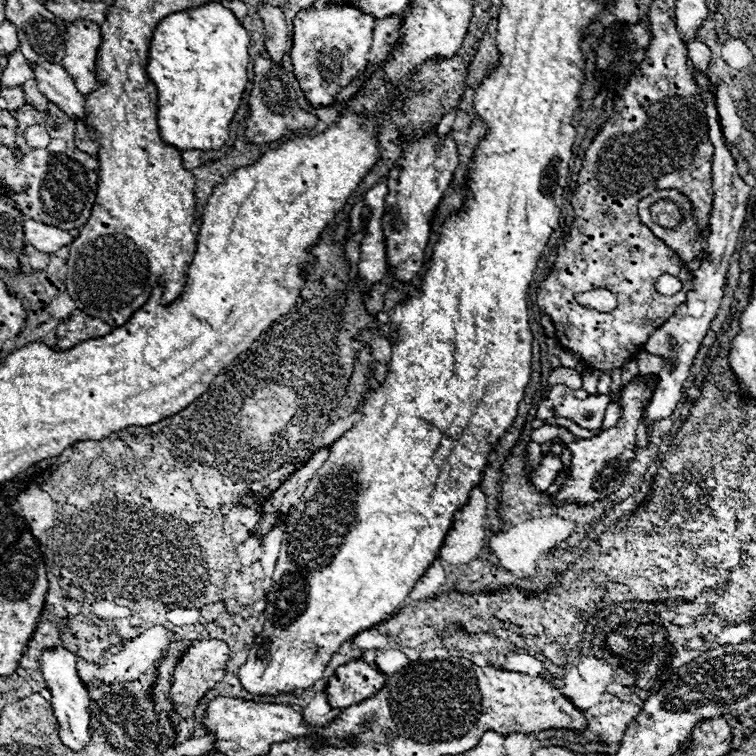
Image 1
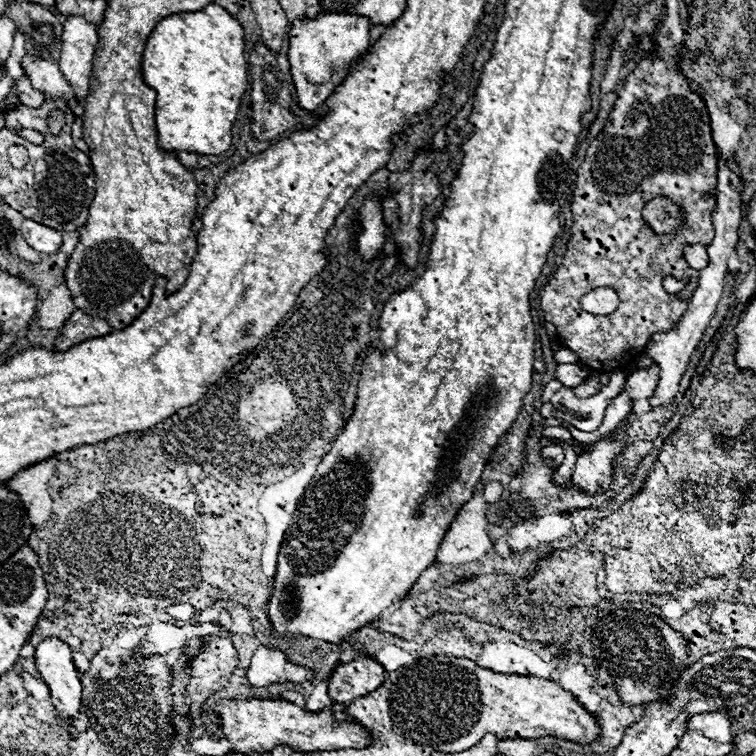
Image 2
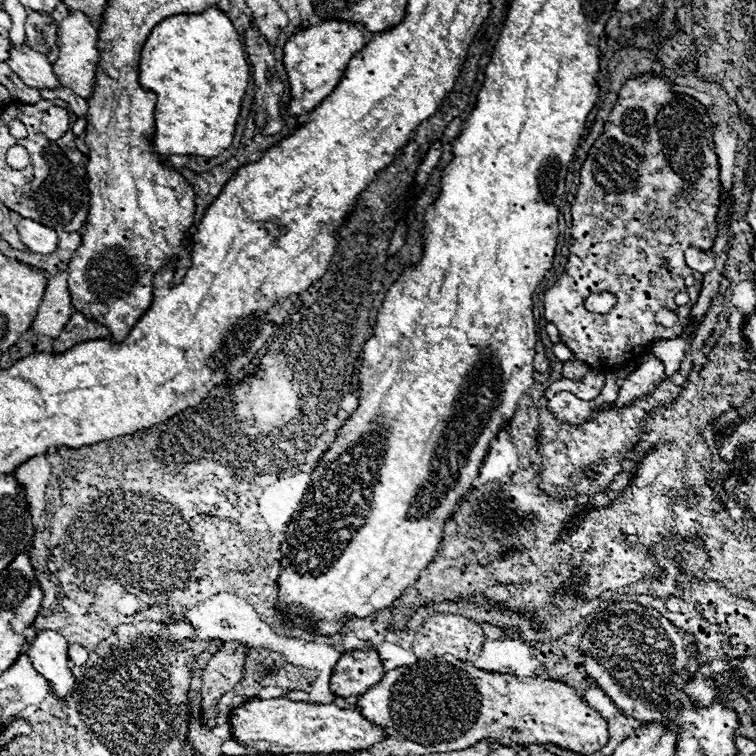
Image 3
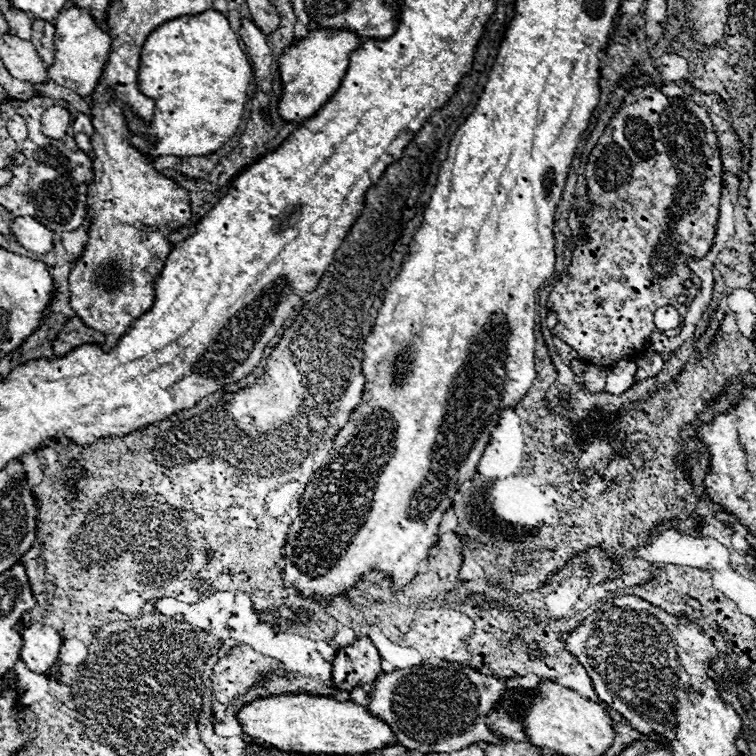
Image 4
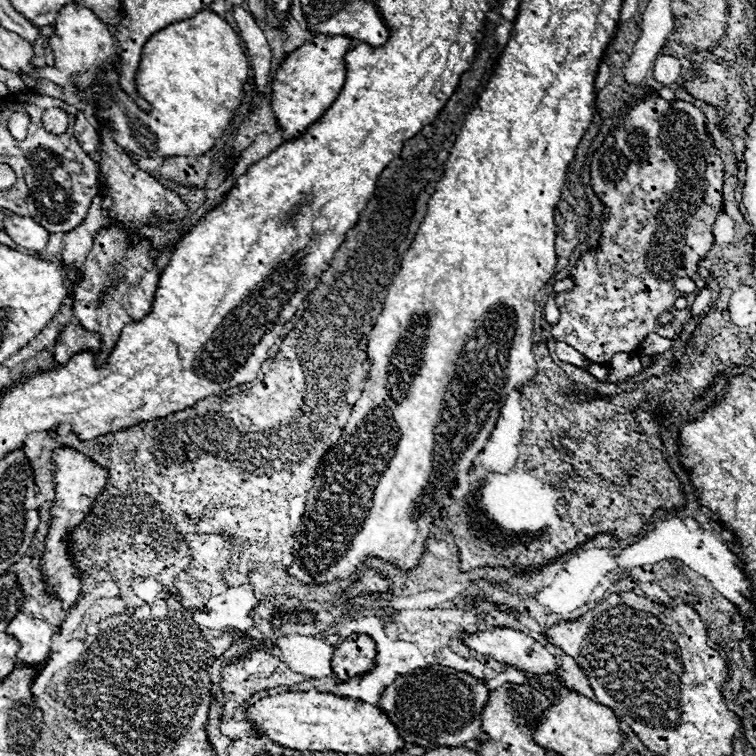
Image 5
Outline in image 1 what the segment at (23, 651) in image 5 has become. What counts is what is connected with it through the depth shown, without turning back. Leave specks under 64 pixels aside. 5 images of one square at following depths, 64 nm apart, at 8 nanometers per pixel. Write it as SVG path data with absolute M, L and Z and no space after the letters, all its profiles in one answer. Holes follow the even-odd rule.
M64 648L56 650L44 650L42 652L42 674L48 684L48 690L52 694L52 712L58 722L58 736L64 740L64 746L68 746L72 752L80 752L80 748L86 748L90 742L90 698L86 692L84 682L78 676L76 670L76 658Z

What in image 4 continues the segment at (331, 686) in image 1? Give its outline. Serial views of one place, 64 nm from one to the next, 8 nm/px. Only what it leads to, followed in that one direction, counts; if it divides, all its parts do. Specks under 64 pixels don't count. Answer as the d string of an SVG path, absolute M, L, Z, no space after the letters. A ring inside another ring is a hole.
M358 638L336 654L332 666L332 686L342 692L352 692L364 684L374 682L382 674L380 654L370 638Z

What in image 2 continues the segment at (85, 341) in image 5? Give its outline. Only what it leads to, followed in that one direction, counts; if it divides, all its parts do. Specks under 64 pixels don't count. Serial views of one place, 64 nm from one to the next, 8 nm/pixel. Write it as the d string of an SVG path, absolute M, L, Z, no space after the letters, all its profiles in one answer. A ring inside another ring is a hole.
M74 310L72 316L64 322L64 326L60 328L60 334L56 338L56 350L64 352L84 340L92 340L92 338L100 338L110 334L112 328L108 326L108 322L100 320L100 318L92 318L80 310Z

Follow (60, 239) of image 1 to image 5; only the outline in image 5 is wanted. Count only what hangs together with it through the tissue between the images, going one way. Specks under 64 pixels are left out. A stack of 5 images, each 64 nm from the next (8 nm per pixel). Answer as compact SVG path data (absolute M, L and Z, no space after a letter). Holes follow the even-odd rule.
M8 216L4 218L4 232L22 248L32 252L42 252L48 244L50 232L36 224L30 216Z

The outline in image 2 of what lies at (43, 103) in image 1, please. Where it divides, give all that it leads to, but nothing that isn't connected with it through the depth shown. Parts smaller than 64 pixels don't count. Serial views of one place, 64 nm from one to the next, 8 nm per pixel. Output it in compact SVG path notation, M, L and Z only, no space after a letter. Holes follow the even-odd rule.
M18 80L16 86L12 88L14 94L18 94L20 104L32 106L32 108L40 108L40 104L44 102L44 94L36 88L32 88L32 84L28 80Z

